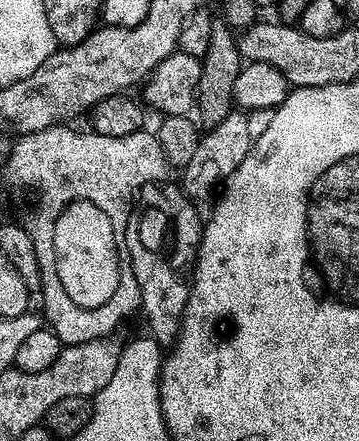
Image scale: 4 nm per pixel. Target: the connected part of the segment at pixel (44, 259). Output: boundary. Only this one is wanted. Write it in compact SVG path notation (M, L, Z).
M38 218L38 222L29 221L27 227L32 234L34 248L38 252L38 266L42 272L42 284L38 291L38 297L44 301L42 314L47 325L60 337L64 346L86 344L92 340L92 336L106 338L115 335L115 330L132 313L137 313L140 295L137 283L134 284L131 280L123 281L120 285L120 294L116 294L116 298L112 298L112 302L108 302L108 306L104 306L104 310L88 310L88 314L84 314L84 310L76 310L76 306L72 306L72 302L68 302L68 298L64 298L64 290L60 290L60 286L56 286L56 270L52 270L52 218Z

